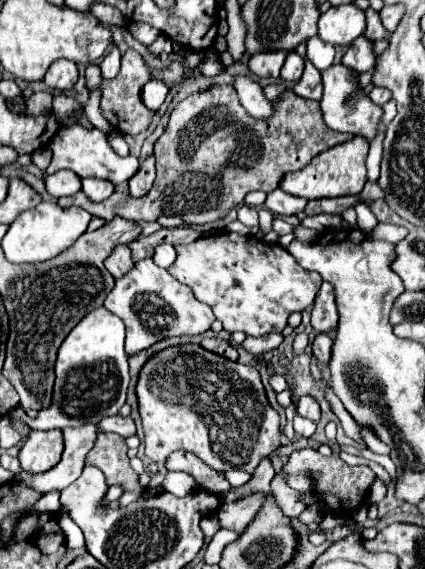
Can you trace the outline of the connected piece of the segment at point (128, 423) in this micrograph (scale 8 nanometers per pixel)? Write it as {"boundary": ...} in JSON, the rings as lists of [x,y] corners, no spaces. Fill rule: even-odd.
{"boundary":[[[109,416],[109,418],[103,418],[99,424],[97,424],[99,432],[111,432],[119,434],[119,436],[131,436],[135,434],[135,422],[131,416],[123,418],[123,416]]]}

